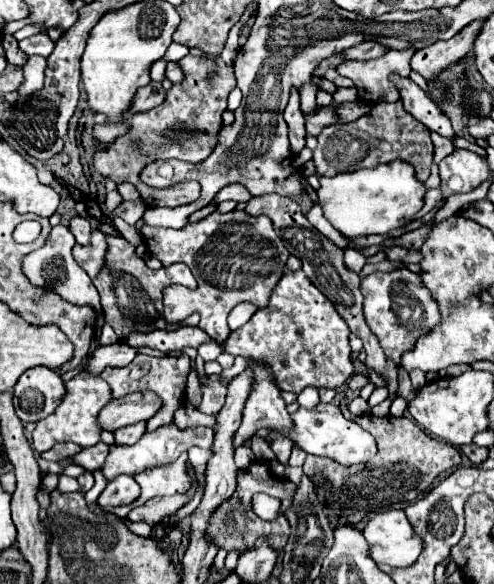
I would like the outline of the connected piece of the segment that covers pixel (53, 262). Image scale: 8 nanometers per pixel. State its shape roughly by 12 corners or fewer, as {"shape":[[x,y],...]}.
{"shape":[[52,227],[22,273],[72,305],[102,311],[92,279],[72,257],[74,235]]}

